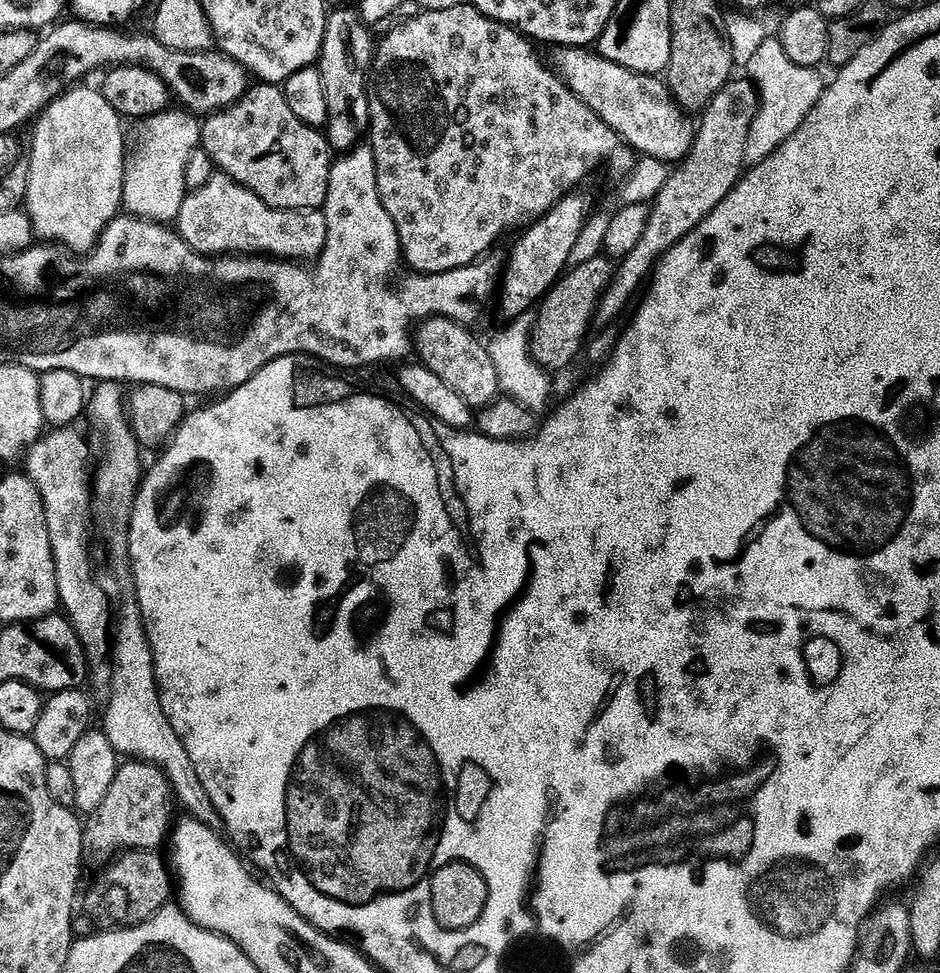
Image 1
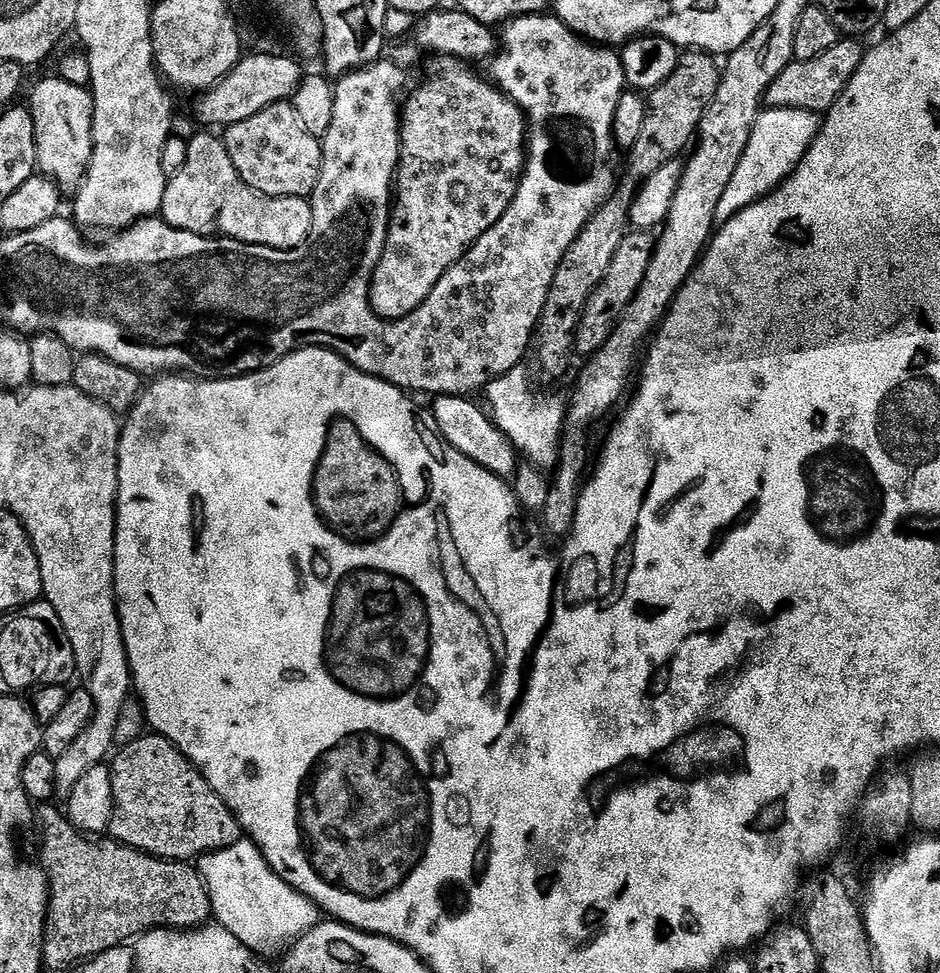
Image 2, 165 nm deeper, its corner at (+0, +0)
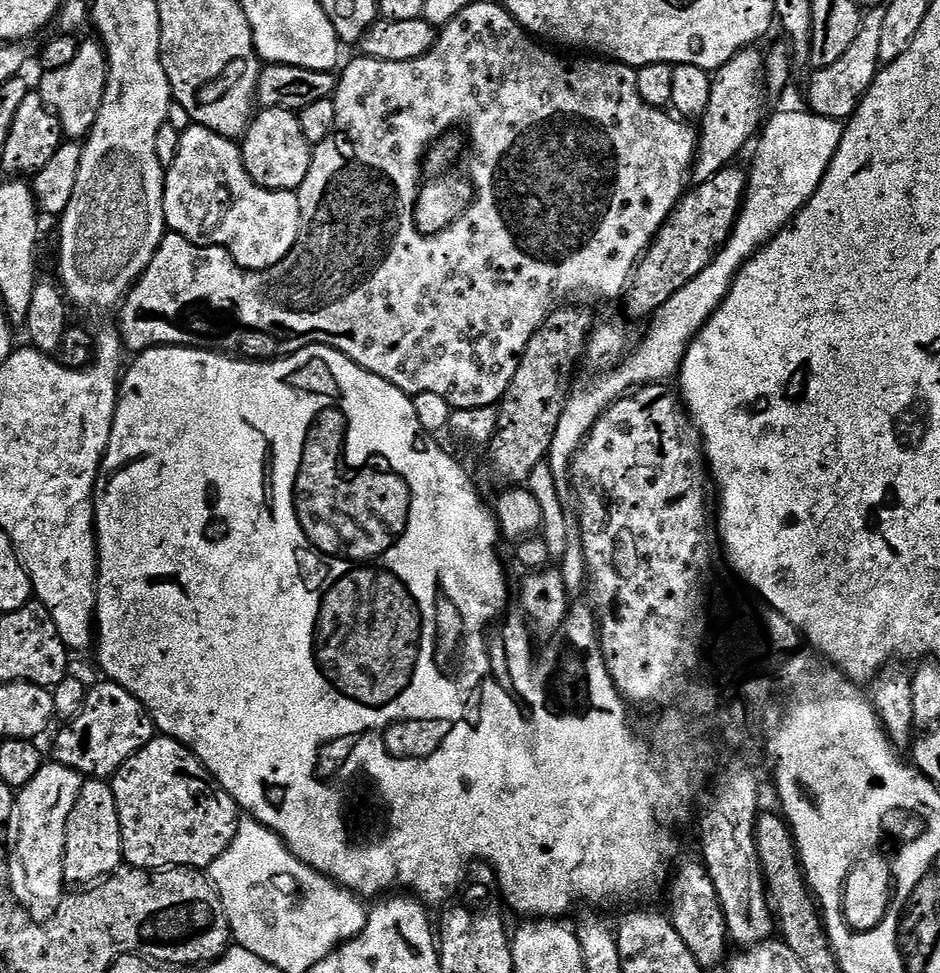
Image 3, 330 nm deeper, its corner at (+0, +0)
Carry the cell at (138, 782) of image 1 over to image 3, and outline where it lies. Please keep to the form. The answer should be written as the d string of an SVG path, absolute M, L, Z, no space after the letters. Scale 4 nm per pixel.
M157 735L110 780L118 806L120 851L131 867L207 870L234 842L242 809L182 742Z

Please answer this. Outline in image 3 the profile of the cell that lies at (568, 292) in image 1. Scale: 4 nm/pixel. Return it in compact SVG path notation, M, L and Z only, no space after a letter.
M736 167L723 168L717 176L697 183L693 192L685 191L681 195L679 204L664 221L632 273L622 300L630 315L651 317L690 278L700 274L720 251L736 223L747 187L745 169Z

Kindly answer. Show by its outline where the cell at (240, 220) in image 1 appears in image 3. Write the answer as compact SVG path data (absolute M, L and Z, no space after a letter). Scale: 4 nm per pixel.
M192 124L181 134L176 157L164 174L164 223L190 242L225 248L243 268L260 272L290 254L300 229L300 198L296 192L275 192L255 184L244 170L239 147L229 137Z

